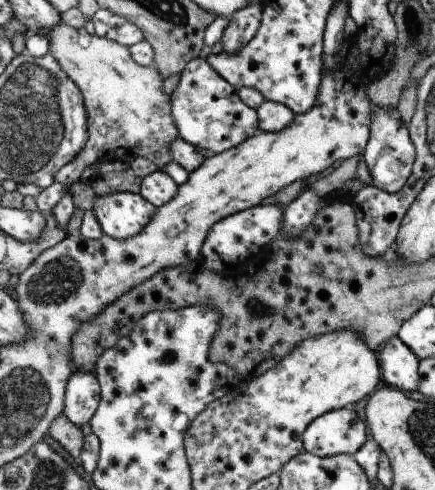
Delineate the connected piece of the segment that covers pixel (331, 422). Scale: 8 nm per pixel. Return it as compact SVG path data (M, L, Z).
M353 406L325 412L303 432L303 450L319 457L351 454L368 440L367 424Z

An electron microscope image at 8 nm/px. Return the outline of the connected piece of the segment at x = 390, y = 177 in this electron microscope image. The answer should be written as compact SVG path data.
M371 106L370 136L363 150L372 184L386 193L398 192L411 175L416 156L407 125L400 121L397 107Z

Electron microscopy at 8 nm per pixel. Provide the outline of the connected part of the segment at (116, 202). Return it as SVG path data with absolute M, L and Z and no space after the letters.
M109 192L96 196L92 210L100 223L104 235L124 240L143 231L143 228L147 226L157 211L157 207L144 200L139 192Z

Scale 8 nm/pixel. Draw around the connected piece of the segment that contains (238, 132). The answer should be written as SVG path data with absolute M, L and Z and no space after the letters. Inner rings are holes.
M193 58L180 73L180 81L171 93L171 113L179 137L198 149L217 155L242 144L259 131L257 109L242 102L234 88L206 59Z

